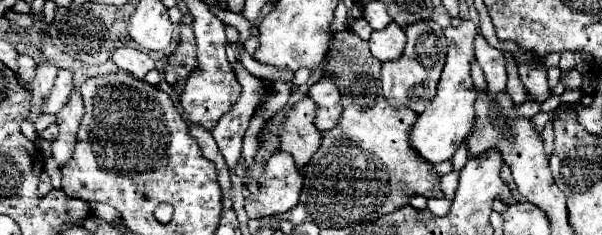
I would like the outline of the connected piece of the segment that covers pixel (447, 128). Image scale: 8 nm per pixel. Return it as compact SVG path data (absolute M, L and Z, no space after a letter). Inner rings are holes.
M463 21L459 27L445 29L449 51L447 51L445 69L443 69L439 85L437 85L435 99L423 113L419 113L415 125L411 125L409 145L415 149L415 153L419 153L419 157L423 157L431 165L449 161L455 155L455 151L459 149L459 145L463 143L467 131L473 127L473 117L475 117L473 105L475 105L477 89L471 81L469 65L475 57L473 55L475 35L477 35L477 27L471 21Z

